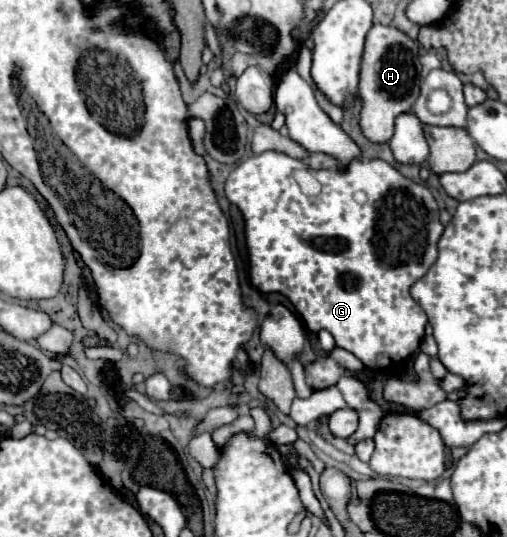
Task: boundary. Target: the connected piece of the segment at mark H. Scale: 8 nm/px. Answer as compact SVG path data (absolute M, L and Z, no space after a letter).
M375 24L367 38L365 38L365 50L361 58L361 70L359 70L359 86L357 96L361 100L361 112L359 112L359 126L367 140L375 144L385 144L393 136L393 124L395 118L403 112L409 112L419 96L419 44L411 40L407 34L393 26Z

